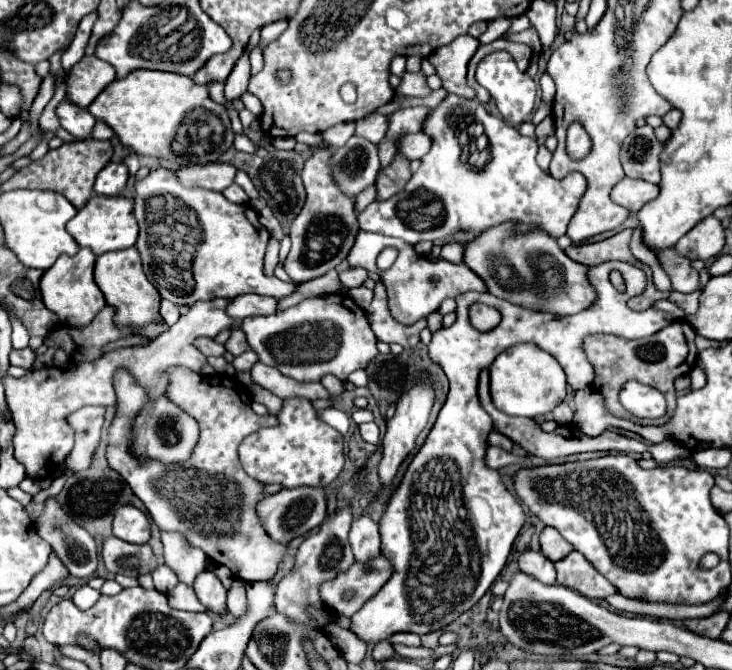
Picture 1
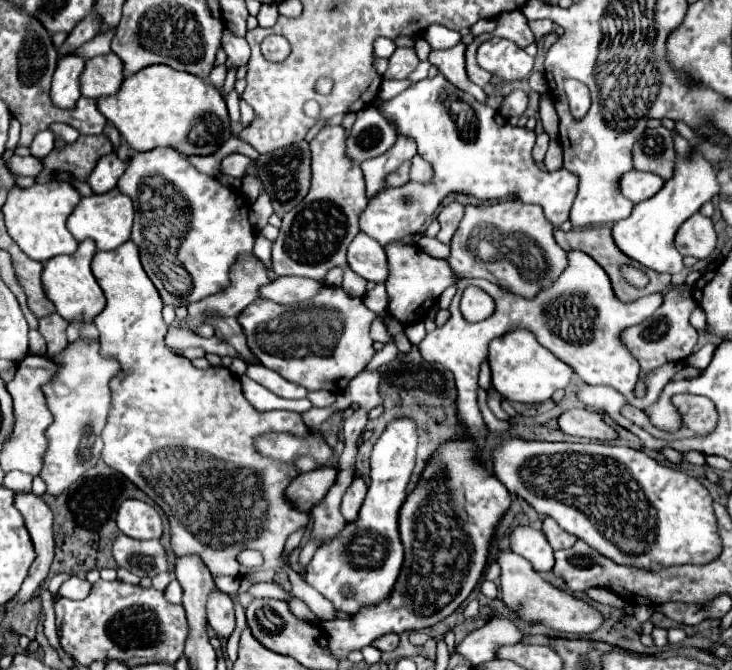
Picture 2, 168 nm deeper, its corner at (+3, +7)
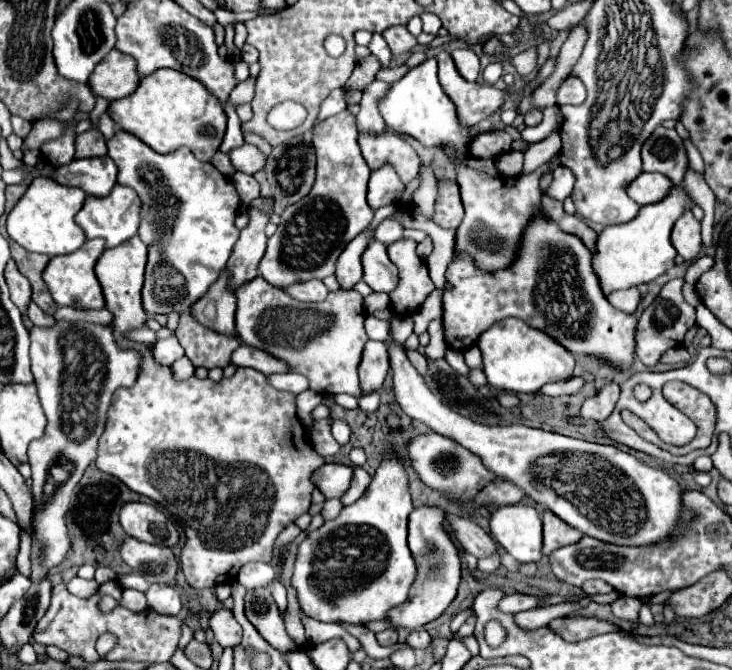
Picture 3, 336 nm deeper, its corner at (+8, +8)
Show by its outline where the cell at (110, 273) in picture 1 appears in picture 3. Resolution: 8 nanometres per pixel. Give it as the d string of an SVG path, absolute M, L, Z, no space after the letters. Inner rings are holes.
M132 237L114 249L106 249L100 255L100 261L96 261L96 277L104 289L106 309L114 315L112 331L116 343L122 349L136 349L144 357L136 385L132 385L132 389L118 389L116 397L112 397L106 429L98 445L96 467L118 477L132 491L148 495L156 503L164 503L162 507L172 515L172 519L182 523L180 527L186 535L186 543L180 551L180 567L188 585L194 589L214 589L216 583L234 581L238 569L246 563L270 563L272 545L278 533L288 523L308 513L310 495L314 491L310 475L314 469L324 465L324 459L314 453L310 443L306 443L304 425L296 417L296 397L272 389L264 373L238 367L230 379L224 377L222 381L198 379L196 375L176 381L170 367L156 363L152 345L128 339L130 331L146 327L146 321L150 319L150 315L144 313L140 297L144 265L146 245L140 237ZM180 449L196 451L200 455L160 455L164 451Z

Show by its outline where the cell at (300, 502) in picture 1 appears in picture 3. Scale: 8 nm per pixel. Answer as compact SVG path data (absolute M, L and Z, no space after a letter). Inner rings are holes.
M324 463L316 473L312 473L312 483L328 497L342 497L344 491L350 487L352 467L338 465L338 463Z

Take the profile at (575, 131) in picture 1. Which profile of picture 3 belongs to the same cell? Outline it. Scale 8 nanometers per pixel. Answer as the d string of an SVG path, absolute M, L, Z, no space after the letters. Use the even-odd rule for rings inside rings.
M568 77L558 89L558 105L564 105L564 103L580 105L584 103L584 99L586 99L586 89L582 81L576 77Z

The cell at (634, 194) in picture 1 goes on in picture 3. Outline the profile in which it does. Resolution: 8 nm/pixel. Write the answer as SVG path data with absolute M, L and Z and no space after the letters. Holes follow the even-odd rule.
M640 173L632 185L628 185L628 197L632 197L638 205L656 203L670 191L672 181L660 173Z

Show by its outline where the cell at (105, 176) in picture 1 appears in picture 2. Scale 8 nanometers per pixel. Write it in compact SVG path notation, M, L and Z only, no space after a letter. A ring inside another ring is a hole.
M111 152L109 156L103 156L97 162L93 172L87 176L87 184L91 186L93 194L105 194L117 186L117 180L125 170L127 170L127 162L119 160L117 154Z

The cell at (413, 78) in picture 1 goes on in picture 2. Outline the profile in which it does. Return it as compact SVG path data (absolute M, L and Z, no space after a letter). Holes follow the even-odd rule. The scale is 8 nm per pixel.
M397 48L389 58L389 68L383 78L405 80L415 70L417 64L419 64L419 58L415 54L415 48Z

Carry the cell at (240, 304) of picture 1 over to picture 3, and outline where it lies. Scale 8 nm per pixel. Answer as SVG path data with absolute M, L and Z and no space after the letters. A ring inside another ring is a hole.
M318 279L296 283L296 285L288 285L288 287L284 287L284 291L288 295L292 295L294 299L298 299L298 301L324 301L326 295L328 295L328 289Z

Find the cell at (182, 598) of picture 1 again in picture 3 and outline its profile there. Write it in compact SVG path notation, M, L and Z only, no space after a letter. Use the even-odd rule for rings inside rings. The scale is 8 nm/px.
M160 583L150 585L150 589L146 591L146 599L148 599L148 607L164 615L178 615L182 609L182 603L180 603L182 597L170 585L160 585Z

